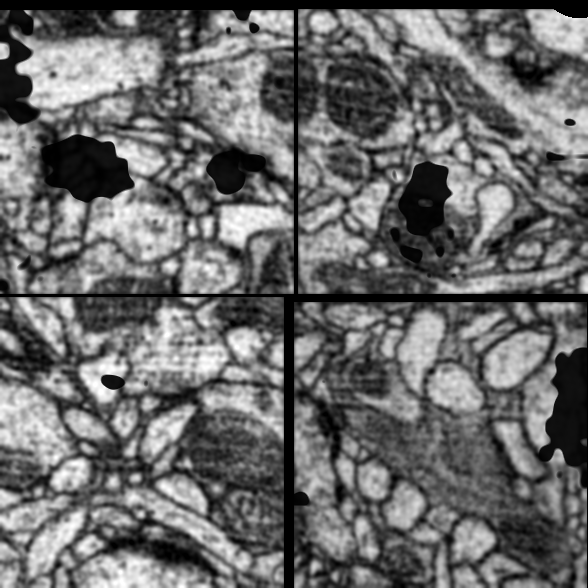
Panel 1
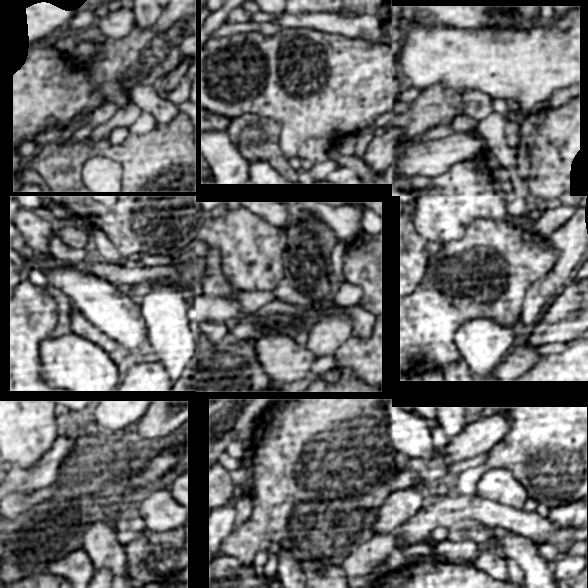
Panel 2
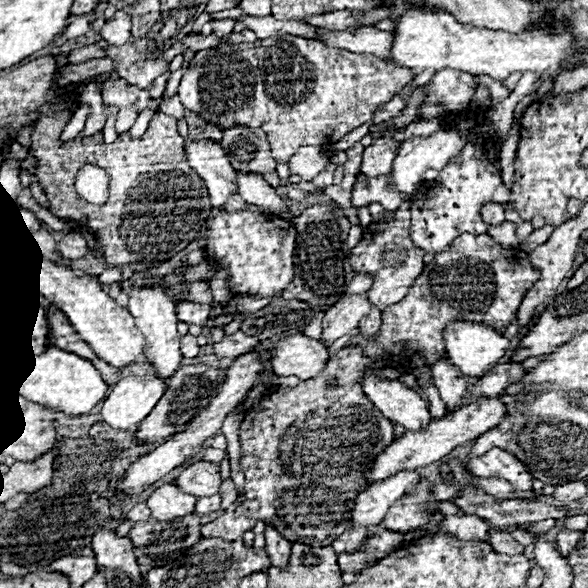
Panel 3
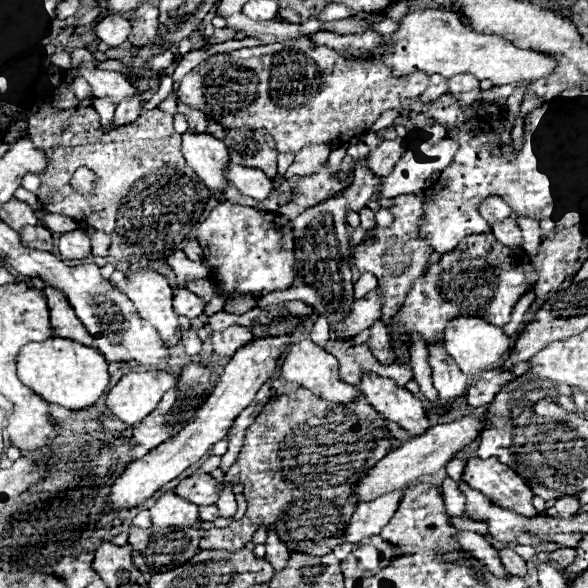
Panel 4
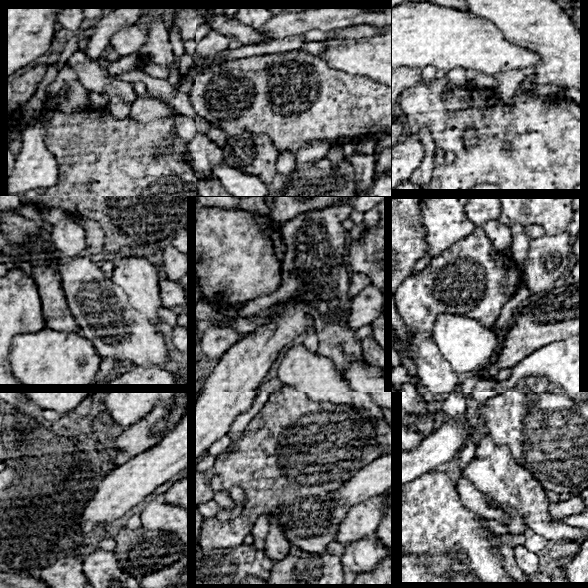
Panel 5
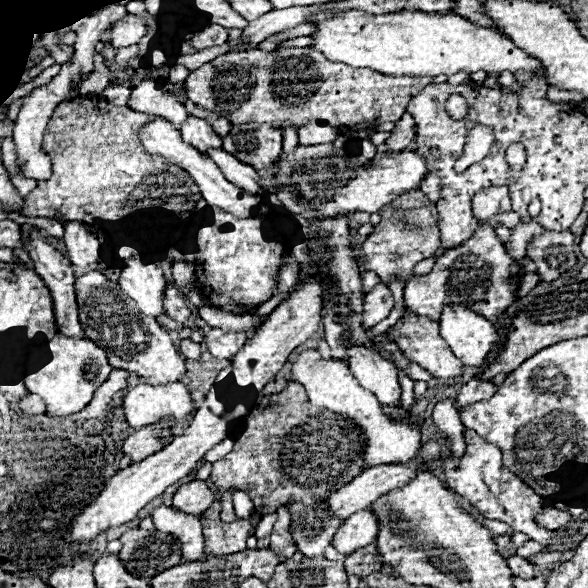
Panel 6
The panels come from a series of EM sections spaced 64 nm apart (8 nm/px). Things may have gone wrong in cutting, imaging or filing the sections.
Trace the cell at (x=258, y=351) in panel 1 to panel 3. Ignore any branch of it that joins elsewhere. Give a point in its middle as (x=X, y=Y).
(x=339, y=320)

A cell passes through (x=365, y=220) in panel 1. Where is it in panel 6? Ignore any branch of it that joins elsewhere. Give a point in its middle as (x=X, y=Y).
(x=198, y=132)

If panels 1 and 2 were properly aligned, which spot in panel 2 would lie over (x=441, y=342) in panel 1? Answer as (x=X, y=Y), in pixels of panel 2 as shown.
(x=151, y=339)

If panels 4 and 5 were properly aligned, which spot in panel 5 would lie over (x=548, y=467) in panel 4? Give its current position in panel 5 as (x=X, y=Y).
(x=557, y=461)

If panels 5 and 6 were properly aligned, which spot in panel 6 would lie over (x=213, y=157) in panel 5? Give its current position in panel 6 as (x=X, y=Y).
(x=215, y=149)

